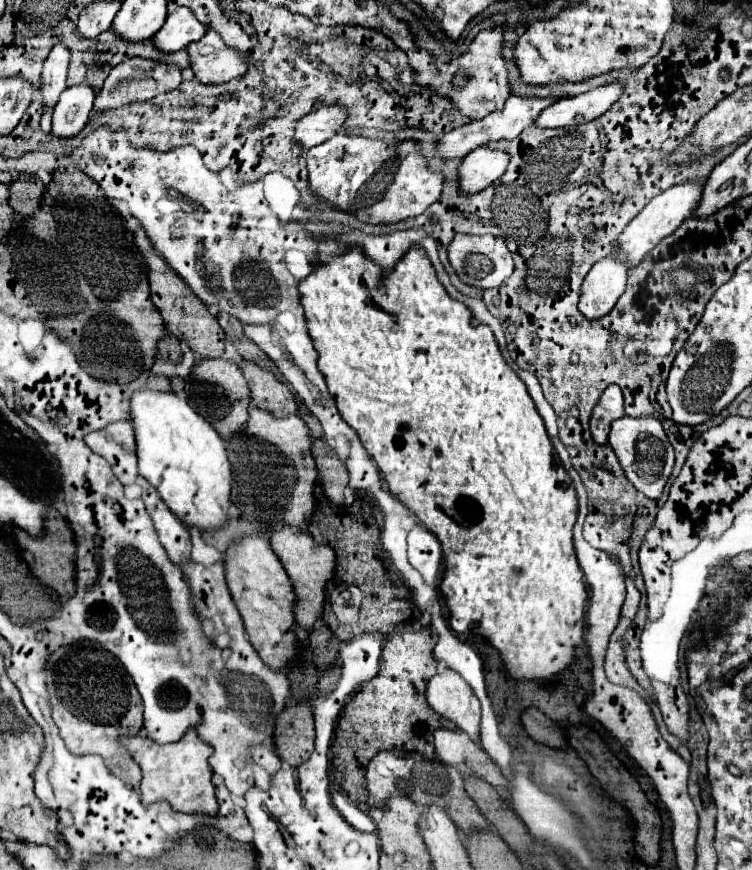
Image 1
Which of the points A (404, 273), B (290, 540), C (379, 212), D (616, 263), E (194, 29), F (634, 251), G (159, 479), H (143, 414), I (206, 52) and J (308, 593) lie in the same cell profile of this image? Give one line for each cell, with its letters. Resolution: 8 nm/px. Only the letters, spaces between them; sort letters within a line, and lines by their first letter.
A
B J
C
D
E
F
G H
I

